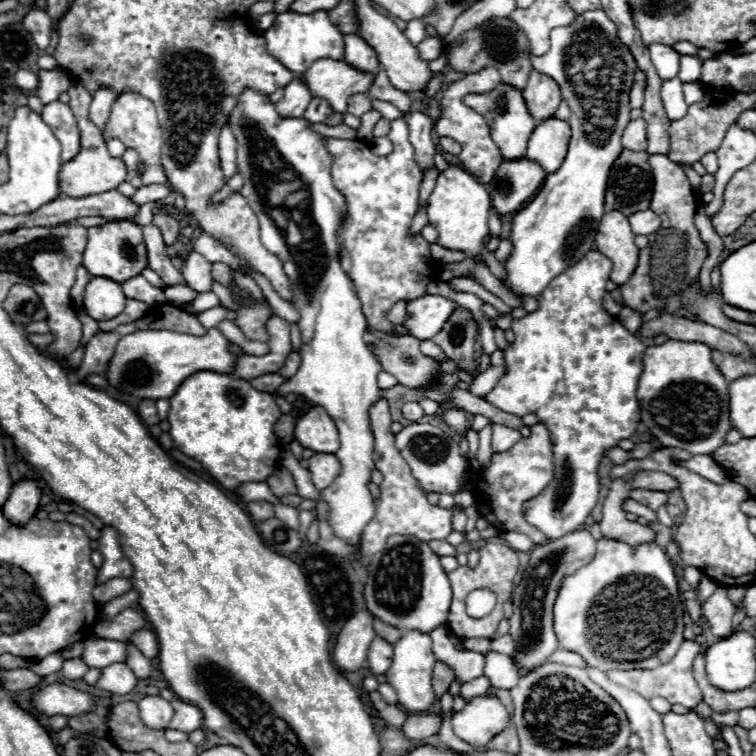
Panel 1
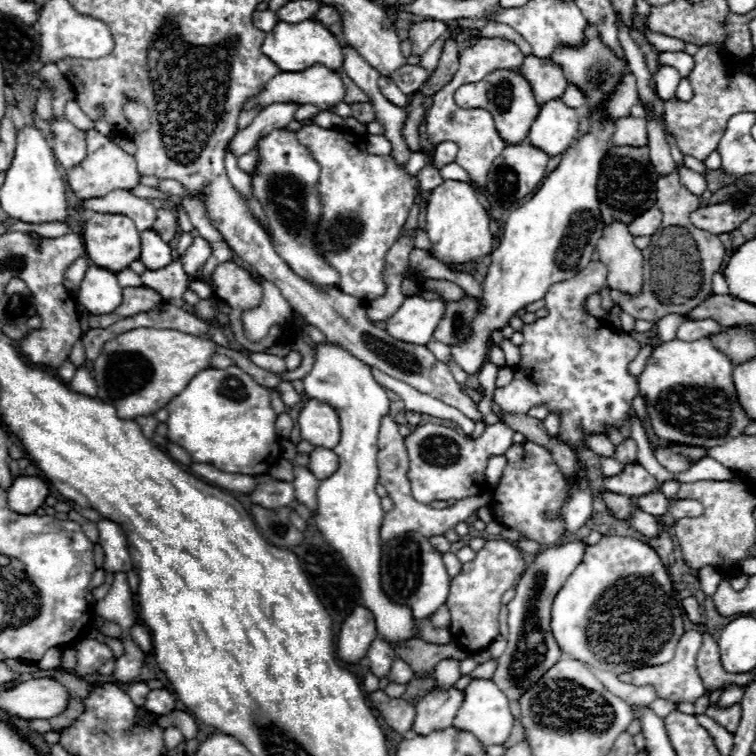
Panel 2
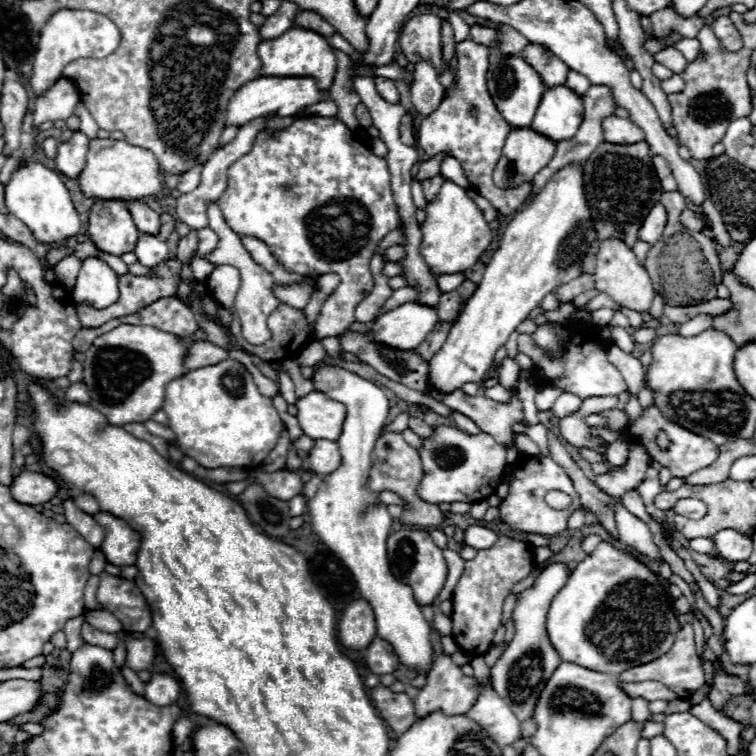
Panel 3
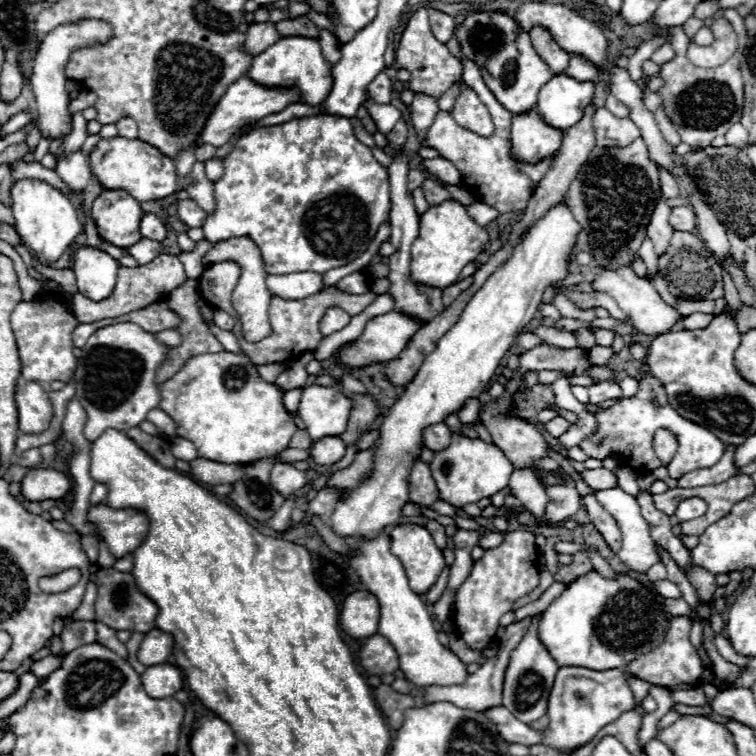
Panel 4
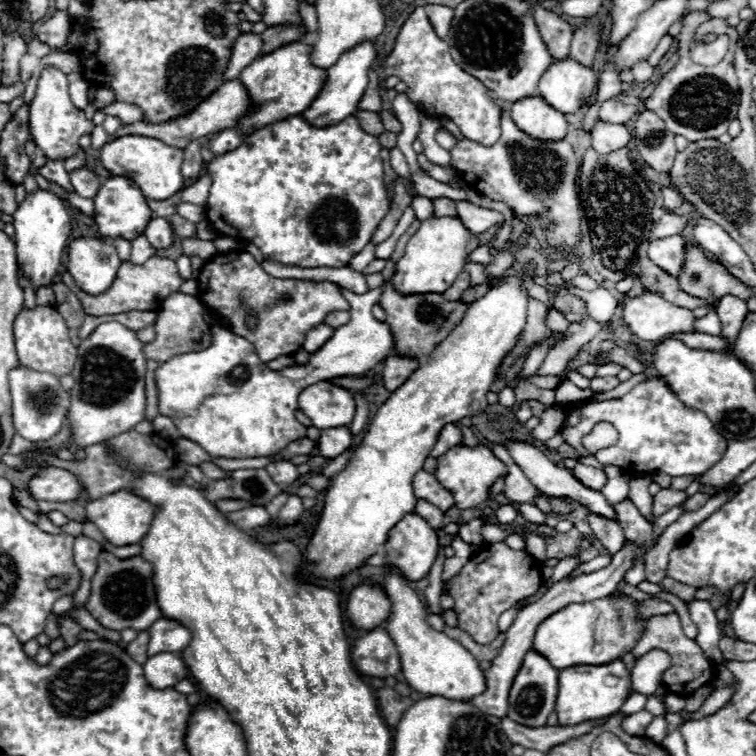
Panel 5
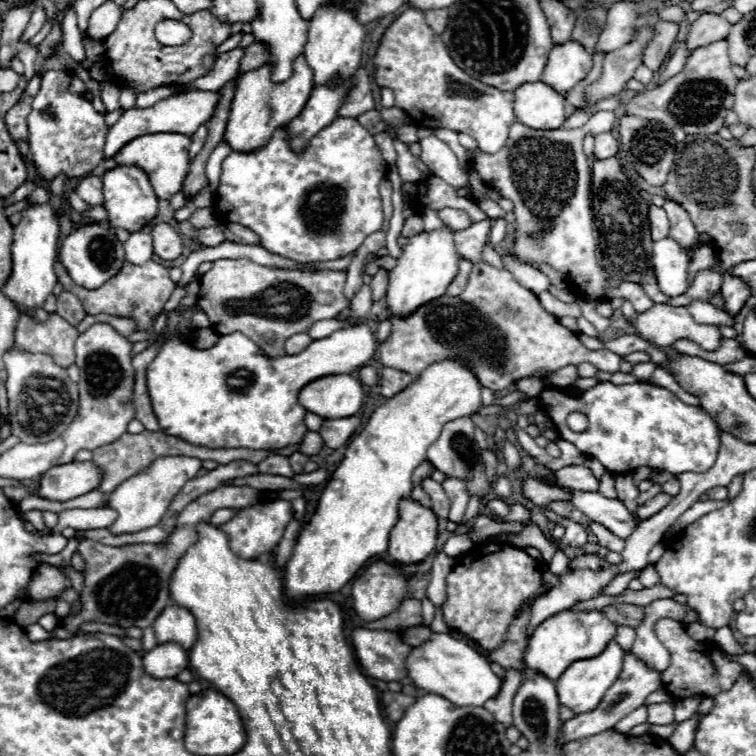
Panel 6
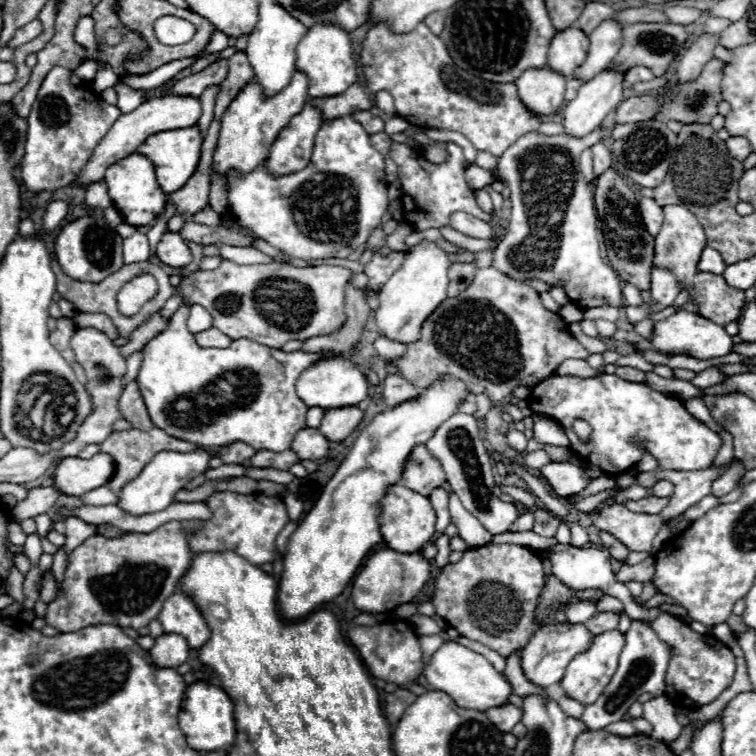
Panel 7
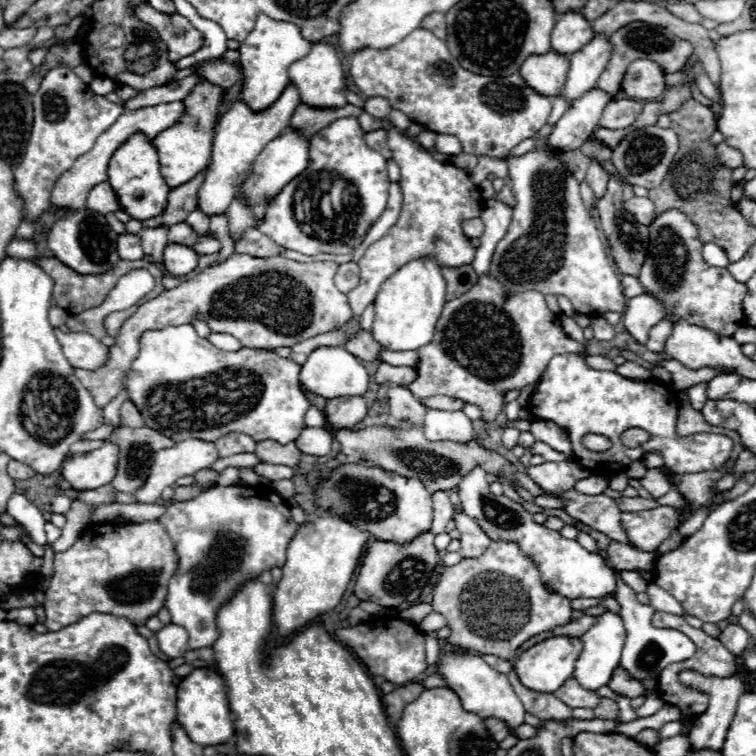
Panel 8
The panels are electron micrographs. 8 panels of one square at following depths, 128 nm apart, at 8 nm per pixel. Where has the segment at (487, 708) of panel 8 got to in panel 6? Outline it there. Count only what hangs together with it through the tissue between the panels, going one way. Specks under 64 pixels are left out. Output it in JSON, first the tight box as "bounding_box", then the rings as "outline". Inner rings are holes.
{"bounding_box":[406,632,500,706],"outline":[[[432,632],[420,646],[412,646],[406,658],[406,670],[418,688],[444,696],[458,706],[482,706],[492,694],[498,694],[500,686],[500,678],[490,670],[490,664],[468,644],[458,642],[448,634]]]}

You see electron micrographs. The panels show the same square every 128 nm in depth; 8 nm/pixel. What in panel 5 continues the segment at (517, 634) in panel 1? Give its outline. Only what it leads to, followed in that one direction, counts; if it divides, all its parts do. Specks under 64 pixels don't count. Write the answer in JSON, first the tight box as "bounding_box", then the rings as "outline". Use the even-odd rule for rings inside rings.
{"bounding_box":[508,648,558,728],"outline":[[[532,648],[524,656],[524,662],[512,682],[512,688],[508,694],[508,716],[514,722],[530,728],[546,726],[546,718],[556,706],[556,692],[558,692],[558,670]]]}

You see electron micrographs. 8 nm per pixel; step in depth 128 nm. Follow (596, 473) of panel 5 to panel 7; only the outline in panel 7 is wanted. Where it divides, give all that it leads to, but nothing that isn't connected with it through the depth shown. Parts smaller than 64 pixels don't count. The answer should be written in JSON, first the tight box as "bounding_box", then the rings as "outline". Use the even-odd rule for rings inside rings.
{"bounding_box":[540,462,592,498],"outline":[[[552,462],[548,466],[542,466],[540,472],[542,478],[548,480],[552,490],[562,498],[582,492],[592,482],[592,478],[586,474],[582,466],[570,462]]]}

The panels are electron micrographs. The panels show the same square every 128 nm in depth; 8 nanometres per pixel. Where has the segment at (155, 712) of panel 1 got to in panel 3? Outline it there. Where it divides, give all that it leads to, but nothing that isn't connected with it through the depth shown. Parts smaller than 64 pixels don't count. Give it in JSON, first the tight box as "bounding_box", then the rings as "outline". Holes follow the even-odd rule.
{"bounding_box":[146,674,180,706],"outline":[[[154,674],[152,680],[146,684],[146,700],[154,706],[170,706],[180,696],[180,682],[172,676]]]}

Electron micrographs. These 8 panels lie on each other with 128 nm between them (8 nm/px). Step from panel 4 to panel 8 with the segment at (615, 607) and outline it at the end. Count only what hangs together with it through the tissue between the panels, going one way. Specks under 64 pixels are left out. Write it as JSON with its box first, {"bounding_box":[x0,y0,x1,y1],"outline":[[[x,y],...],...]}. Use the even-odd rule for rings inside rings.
{"bounding_box":[514,636,582,694],"outline":[[[552,636],[546,638],[538,644],[534,644],[532,648],[528,648],[526,652],[522,652],[518,656],[518,660],[514,662],[516,674],[520,678],[520,682],[536,692],[548,692],[552,694],[554,690],[558,690],[574,672],[574,662],[578,658],[582,650],[582,640],[580,638],[568,638],[568,636]]]}

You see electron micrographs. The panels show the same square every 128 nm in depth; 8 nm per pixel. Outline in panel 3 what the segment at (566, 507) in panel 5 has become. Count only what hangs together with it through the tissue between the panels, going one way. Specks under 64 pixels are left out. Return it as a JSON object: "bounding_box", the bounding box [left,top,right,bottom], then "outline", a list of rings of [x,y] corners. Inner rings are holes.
{"bounding_box":[498,454,580,536],"outline":[[[520,454],[518,460],[512,464],[512,482],[508,484],[508,496],[500,502],[498,510],[500,510],[500,520],[506,522],[510,528],[514,530],[522,530],[522,532],[532,532],[532,534],[540,534],[540,536],[556,536],[560,532],[564,532],[568,526],[568,516],[578,510],[580,500],[578,494],[570,482],[570,478],[566,476],[564,468],[558,466],[552,458],[544,456],[544,454]],[[550,490],[562,490],[572,498],[570,508],[566,510],[554,510],[546,504],[544,496]]]}

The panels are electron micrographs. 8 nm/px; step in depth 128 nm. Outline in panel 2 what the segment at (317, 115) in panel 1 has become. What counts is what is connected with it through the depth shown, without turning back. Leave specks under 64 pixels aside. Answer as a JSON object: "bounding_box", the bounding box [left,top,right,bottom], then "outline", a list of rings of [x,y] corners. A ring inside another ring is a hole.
{"bounding_box":[294,104,320,122],"outline":[[[308,104],[308,106],[300,106],[300,108],[296,110],[296,114],[294,114],[294,120],[300,120],[300,122],[304,122],[304,120],[312,120],[318,112],[320,112],[320,108],[316,108],[316,106],[312,106],[312,104]]]}

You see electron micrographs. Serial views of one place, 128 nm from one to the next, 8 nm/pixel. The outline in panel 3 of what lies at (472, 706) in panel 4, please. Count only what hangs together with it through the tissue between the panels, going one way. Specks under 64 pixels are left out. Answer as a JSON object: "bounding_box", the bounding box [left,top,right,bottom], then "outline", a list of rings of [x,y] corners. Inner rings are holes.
{"bounding_box":[414,654,478,718],"outline":[[[442,654],[436,660],[436,664],[432,666],[426,684],[414,698],[414,712],[416,712],[416,718],[424,718],[436,710],[442,710],[446,716],[456,716],[456,714],[464,714],[466,710],[470,710],[470,706],[476,702],[476,698],[478,698],[478,686],[474,682],[474,678],[464,676],[460,672],[460,666],[456,666],[454,662],[450,662],[450,658],[446,658]]]}

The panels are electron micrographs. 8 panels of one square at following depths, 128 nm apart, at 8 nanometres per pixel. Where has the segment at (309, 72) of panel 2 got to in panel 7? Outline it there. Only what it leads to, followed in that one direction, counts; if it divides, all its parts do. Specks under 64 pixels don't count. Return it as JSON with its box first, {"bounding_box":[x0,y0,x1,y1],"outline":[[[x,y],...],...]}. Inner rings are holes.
{"bounding_box":[78,96,202,186],"outline":[[[164,96],[164,98],[154,98],[150,102],[140,104],[134,112],[122,114],[114,126],[110,128],[110,132],[106,134],[106,138],[102,138],[102,142],[96,146],[94,154],[90,156],[90,162],[86,162],[82,176],[78,176],[78,184],[90,186],[98,180],[104,180],[104,172],[108,166],[112,166],[114,162],[126,158],[128,154],[136,152],[136,148],[152,134],[156,132],[164,132],[164,130],[178,130],[178,128],[188,128],[194,126],[198,122],[202,114],[202,104],[200,98],[186,98],[186,96]]]}

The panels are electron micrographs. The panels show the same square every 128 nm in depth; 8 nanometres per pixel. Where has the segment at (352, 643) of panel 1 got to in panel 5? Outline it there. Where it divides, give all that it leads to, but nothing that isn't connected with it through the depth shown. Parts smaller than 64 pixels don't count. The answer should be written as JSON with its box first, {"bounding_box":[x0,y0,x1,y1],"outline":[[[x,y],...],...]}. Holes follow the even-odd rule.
{"bounding_box":[346,584,390,630],"outline":[[[374,584],[358,586],[350,592],[346,604],[348,620],[360,630],[374,630],[378,628],[390,614],[390,600],[386,598],[384,590]]]}

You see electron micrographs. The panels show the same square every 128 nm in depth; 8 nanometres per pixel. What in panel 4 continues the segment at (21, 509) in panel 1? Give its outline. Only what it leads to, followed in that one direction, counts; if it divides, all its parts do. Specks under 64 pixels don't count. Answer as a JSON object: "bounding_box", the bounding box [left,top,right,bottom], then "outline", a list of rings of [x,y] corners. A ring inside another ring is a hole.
{"bounding_box":[20,470,72,502],"outline":[[[30,470],[20,482],[20,494],[28,502],[58,500],[70,492],[72,482],[66,474],[56,470]]]}

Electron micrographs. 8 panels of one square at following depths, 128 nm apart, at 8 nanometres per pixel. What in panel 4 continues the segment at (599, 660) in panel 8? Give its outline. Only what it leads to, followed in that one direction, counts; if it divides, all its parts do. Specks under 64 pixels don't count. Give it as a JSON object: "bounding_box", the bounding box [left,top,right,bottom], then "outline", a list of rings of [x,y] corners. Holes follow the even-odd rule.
{"bounding_box":[542,666,634,752],"outline":[[[562,666],[550,690],[548,710],[546,710],[550,724],[546,730],[542,730],[542,744],[558,752],[572,752],[592,742],[598,730],[612,724],[620,714],[632,708],[634,708],[634,696],[622,670],[614,668],[598,672],[580,666]]]}

